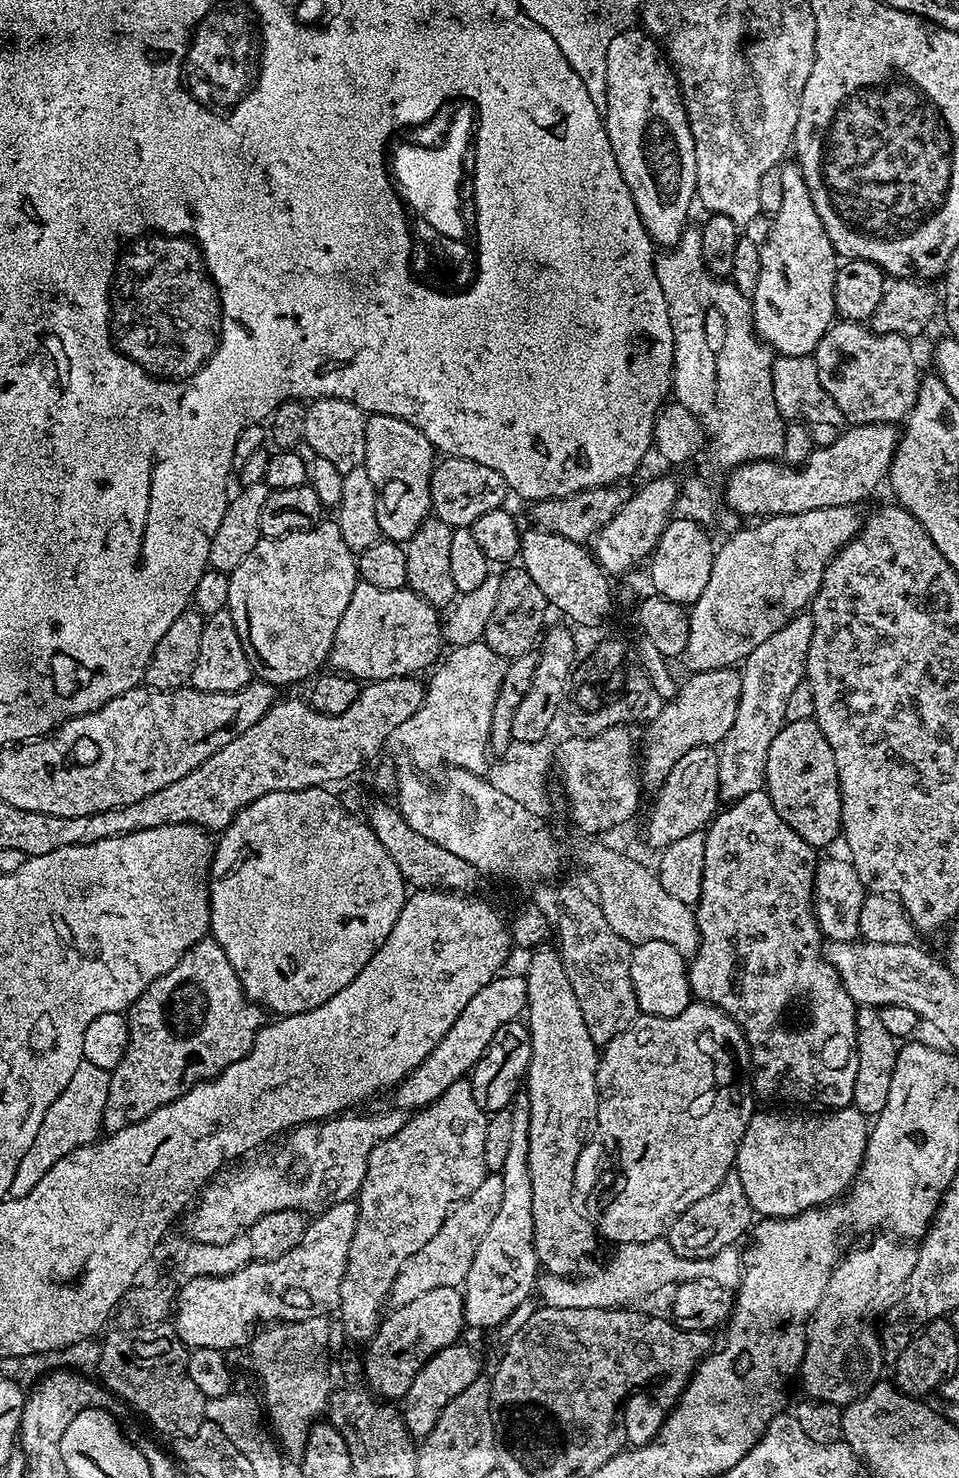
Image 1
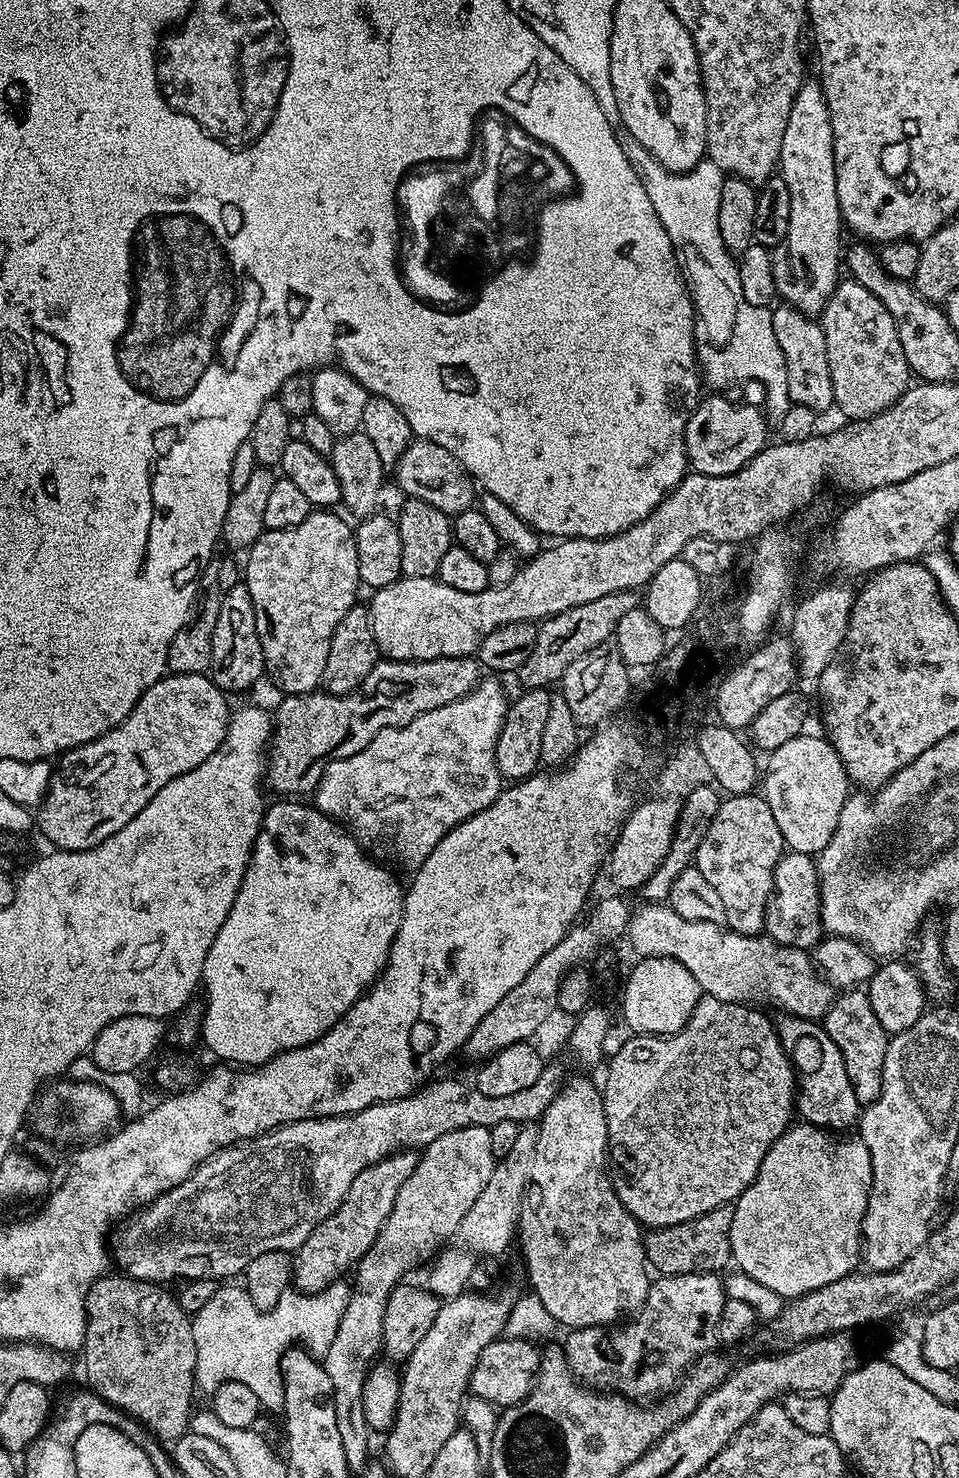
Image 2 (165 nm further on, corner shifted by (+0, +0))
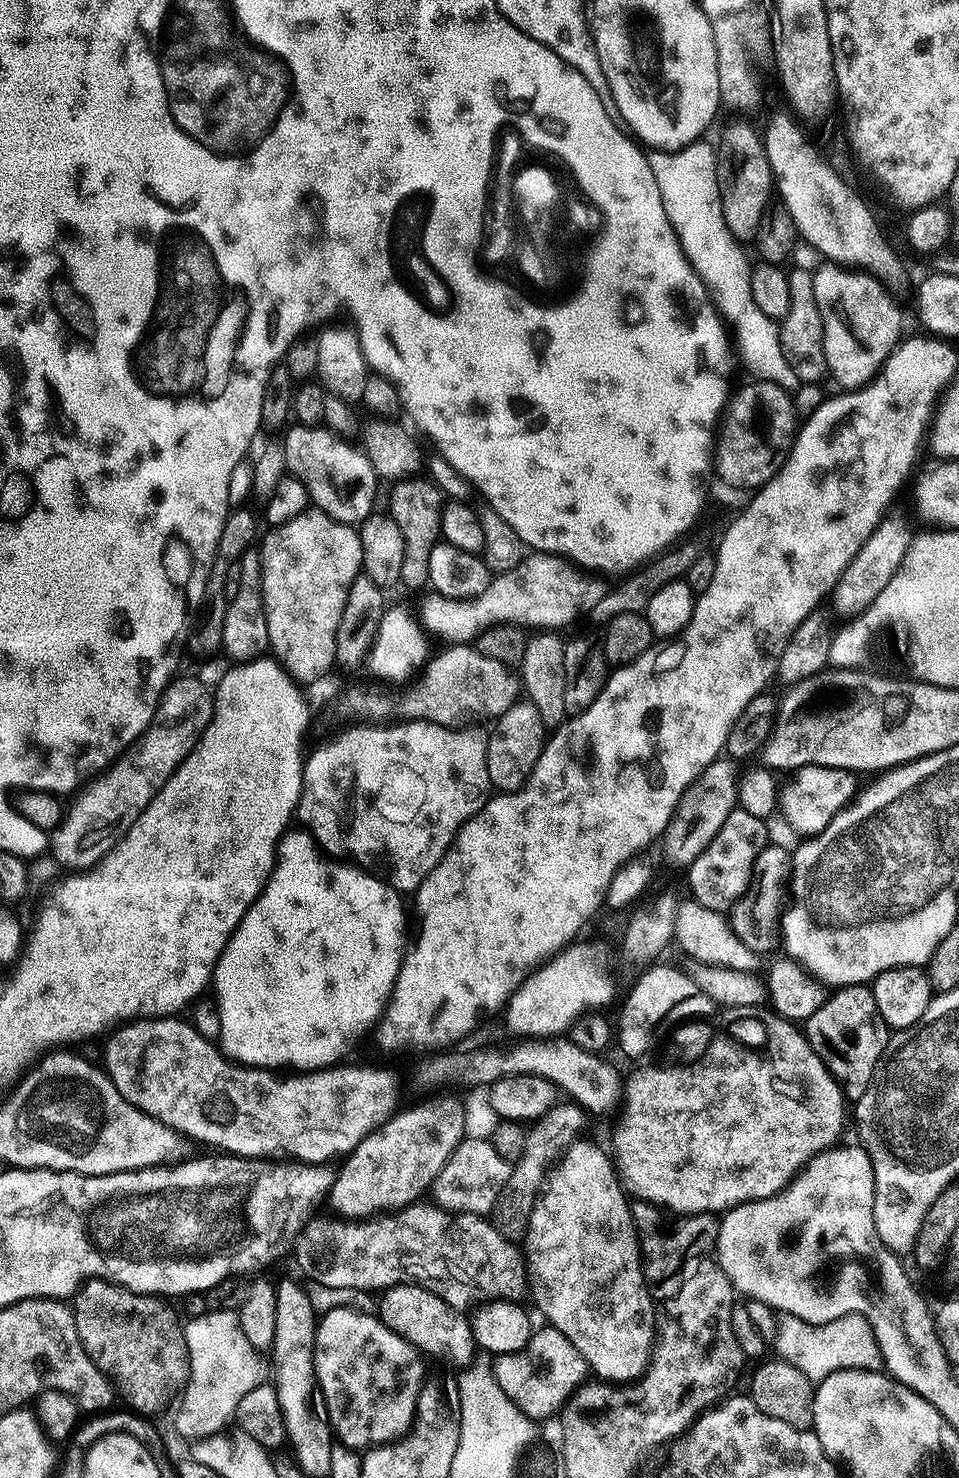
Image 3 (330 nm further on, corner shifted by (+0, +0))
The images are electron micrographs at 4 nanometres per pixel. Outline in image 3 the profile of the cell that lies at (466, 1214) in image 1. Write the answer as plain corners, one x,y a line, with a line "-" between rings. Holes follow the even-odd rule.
558,1102
546,1115
540,1117
527,1129
526,1150
519,1162
512,1165
512,1173
504,1187
504,1195
494,1212
494,1220
502,1229
504,1237
513,1242
523,1241
528,1229
528,1219
538,1197
546,1184
550,1166
564,1154
564,1149
575,1144
584,1128
586,1113
575,1102

